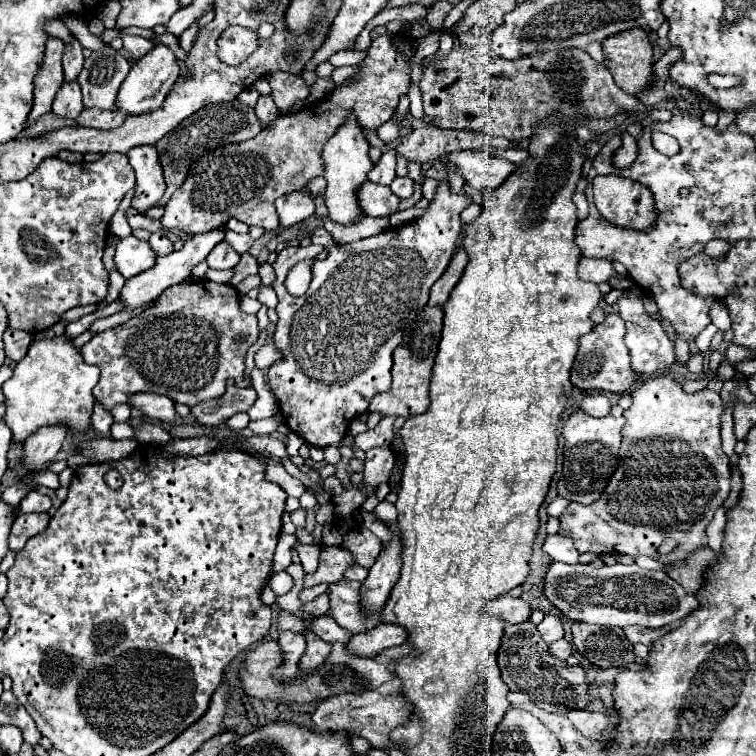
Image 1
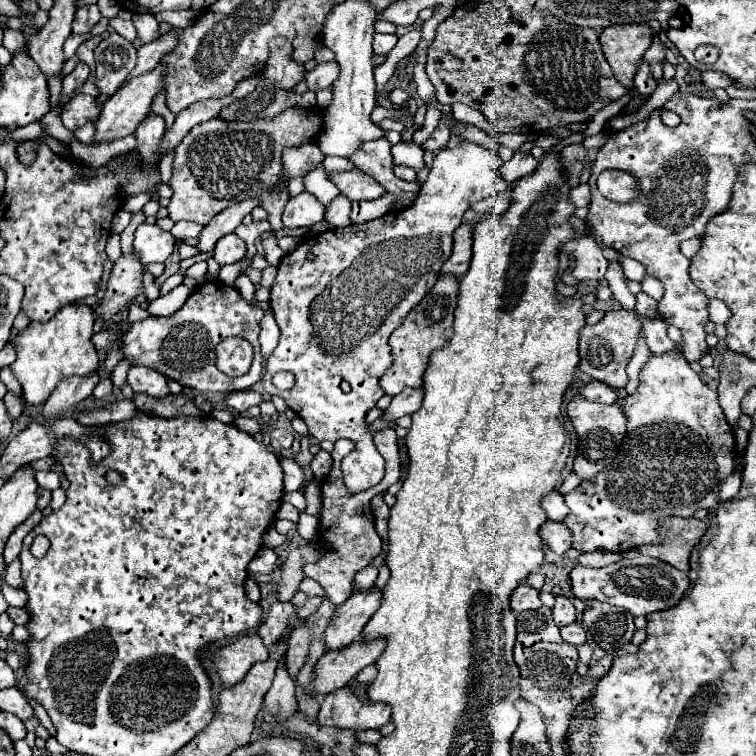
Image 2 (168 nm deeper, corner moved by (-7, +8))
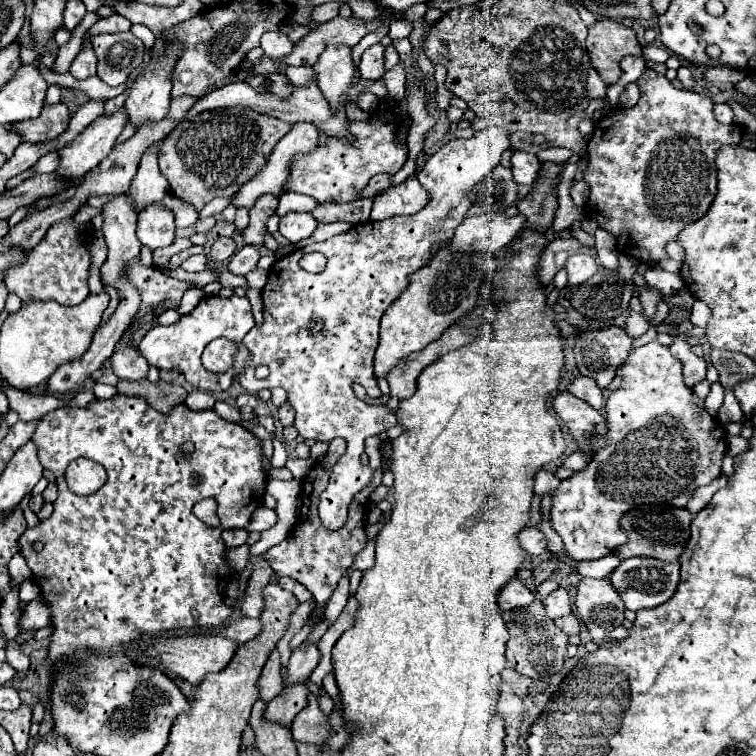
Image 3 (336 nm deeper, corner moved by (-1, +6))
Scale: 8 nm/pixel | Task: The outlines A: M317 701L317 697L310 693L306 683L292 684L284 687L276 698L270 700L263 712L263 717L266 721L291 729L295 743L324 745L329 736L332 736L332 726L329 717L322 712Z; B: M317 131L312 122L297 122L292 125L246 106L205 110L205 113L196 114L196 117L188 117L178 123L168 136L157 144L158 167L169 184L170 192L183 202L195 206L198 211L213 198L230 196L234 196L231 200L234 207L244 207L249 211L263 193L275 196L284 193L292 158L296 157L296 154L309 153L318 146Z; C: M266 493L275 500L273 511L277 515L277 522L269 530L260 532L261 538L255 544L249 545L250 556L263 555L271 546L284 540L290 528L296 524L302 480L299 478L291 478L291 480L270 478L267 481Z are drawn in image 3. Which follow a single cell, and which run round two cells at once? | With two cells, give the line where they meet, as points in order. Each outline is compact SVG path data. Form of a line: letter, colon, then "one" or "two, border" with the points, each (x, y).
A: two, border (310, 693), (306, 697), (305, 705), (292, 719), (290, 728)
B: two, border (291, 124), (288, 131), (272, 148), (264, 166), (235, 195)
C: one

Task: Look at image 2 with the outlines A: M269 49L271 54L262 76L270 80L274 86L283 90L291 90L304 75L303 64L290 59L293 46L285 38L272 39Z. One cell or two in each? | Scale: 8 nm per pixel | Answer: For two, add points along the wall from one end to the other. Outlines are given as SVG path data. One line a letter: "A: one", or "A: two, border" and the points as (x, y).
A: one

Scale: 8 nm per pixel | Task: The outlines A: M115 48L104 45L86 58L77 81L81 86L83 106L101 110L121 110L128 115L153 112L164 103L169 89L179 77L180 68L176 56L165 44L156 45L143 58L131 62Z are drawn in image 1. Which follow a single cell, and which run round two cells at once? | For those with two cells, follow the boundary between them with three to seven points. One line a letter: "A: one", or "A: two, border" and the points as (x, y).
A: two, border (131, 62), (130, 68), (119, 85), (116, 94), (115, 105), (117, 108)

